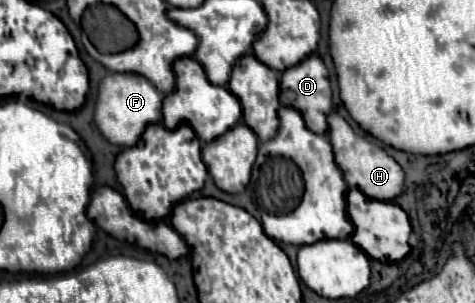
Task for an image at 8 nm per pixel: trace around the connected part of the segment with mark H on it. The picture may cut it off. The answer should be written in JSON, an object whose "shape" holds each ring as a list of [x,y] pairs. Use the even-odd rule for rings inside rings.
{"shape":[[[336,111],[330,113],[328,139],[334,147],[334,159],[338,161],[338,167],[342,169],[348,187],[362,189],[362,193],[366,193],[366,197],[378,199],[378,201],[394,201],[394,197],[402,195],[402,191],[404,191],[404,169],[382,147],[374,145],[372,141],[368,141],[362,135],[356,135],[354,129],[348,125],[348,121],[342,115],[338,115]]]}

